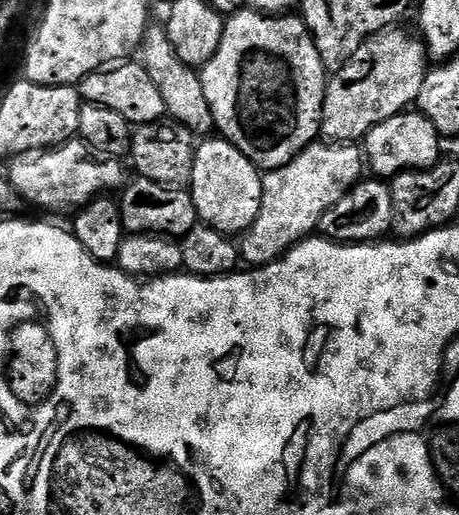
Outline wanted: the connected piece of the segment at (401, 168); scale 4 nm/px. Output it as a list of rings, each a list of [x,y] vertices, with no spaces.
[[[419,110],[399,112],[394,118],[386,118],[386,122],[378,122],[370,134],[362,141],[362,155],[366,168],[373,177],[391,178],[403,172],[420,172],[423,168],[432,168],[442,159],[440,153],[442,137],[437,132],[434,122],[426,118]]]

